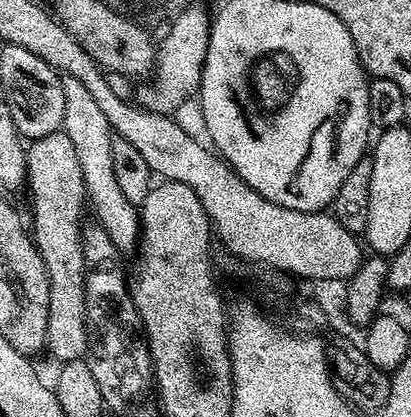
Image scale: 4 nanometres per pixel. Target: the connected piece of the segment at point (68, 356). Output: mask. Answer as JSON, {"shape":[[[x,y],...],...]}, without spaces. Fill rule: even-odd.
{"shape":[[[61,130],[52,132],[43,138],[33,139],[26,146],[26,180],[25,189],[30,189],[30,214],[34,217],[34,226],[32,222],[32,237],[34,246],[40,252],[40,256],[46,265],[48,272],[48,284],[50,285],[50,299],[48,300],[48,336],[46,337],[46,350],[52,357],[58,358],[59,363],[77,362],[87,353],[86,334],[88,335],[88,307],[86,304],[86,257],[82,255],[82,232],[84,229],[84,221],[82,222],[82,209],[86,210],[88,199],[86,197],[86,185],[84,184],[84,172],[80,172],[80,159],[76,157],[76,148],[72,145],[72,140],[68,140],[68,136]]]}

